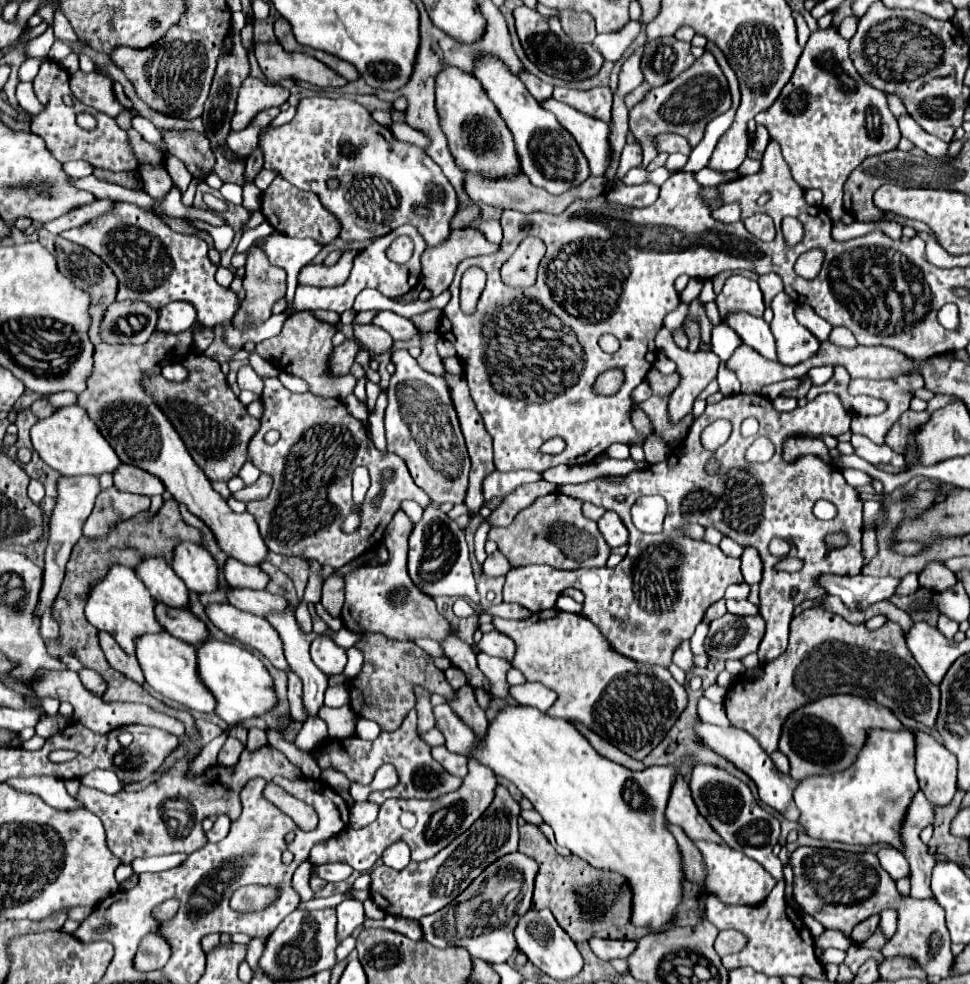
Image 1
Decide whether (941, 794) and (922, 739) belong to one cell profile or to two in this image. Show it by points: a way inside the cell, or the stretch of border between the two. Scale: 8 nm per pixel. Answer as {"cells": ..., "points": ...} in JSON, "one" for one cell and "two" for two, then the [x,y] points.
{"cells":"one","points":[[936,767]]}

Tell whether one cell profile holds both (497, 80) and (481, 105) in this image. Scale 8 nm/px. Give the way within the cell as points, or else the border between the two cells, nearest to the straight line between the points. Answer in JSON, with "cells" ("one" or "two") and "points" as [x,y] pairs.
{"cells":"two","points":[[474,75],[483,85],[484,91],[491,99],[491,102],[499,109],[499,114],[505,120],[513,135],[522,173]]}

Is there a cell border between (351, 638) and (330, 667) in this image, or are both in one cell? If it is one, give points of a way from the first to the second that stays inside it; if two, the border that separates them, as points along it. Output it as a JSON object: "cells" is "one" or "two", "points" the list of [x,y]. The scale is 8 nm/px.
{"cells":"two","points":[[323,635],[332,638],[332,640],[336,644],[338,644],[338,646],[341,646],[346,650]]}

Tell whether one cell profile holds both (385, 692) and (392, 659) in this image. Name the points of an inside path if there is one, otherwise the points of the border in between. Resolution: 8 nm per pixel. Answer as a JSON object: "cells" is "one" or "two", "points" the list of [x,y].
{"cells":"one","points":[[392,676]]}

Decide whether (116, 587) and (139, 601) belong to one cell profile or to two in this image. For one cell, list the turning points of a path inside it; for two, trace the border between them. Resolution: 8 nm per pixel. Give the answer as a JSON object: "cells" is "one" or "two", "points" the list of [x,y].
{"cells":"one","points":[[127,596]]}

